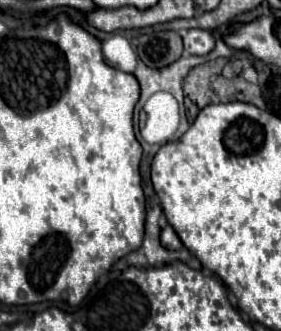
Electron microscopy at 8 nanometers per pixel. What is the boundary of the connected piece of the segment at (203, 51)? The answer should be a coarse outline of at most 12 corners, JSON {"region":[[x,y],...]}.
{"region":[[189,29],[183,45],[191,55],[207,55],[215,35],[205,29]]}

